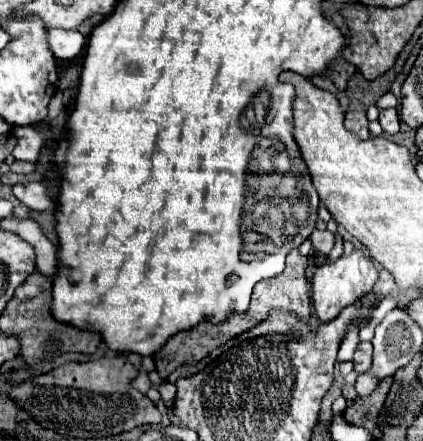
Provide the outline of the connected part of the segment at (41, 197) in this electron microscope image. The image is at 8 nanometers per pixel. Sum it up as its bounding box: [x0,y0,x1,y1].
[12,182,52,210]

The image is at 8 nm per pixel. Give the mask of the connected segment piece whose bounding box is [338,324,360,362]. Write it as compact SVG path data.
M354 324L354 326L350 326L350 330L348 330L348 334L346 334L346 338L344 338L342 346L340 346L338 362L348 362L348 360L352 360L358 342L360 342L360 340L358 340L358 326Z

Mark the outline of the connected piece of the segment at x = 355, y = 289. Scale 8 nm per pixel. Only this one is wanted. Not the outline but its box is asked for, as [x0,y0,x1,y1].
[312,250,378,322]

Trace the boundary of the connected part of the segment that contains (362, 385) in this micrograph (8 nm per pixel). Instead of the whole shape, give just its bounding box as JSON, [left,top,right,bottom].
[356,372,378,396]

